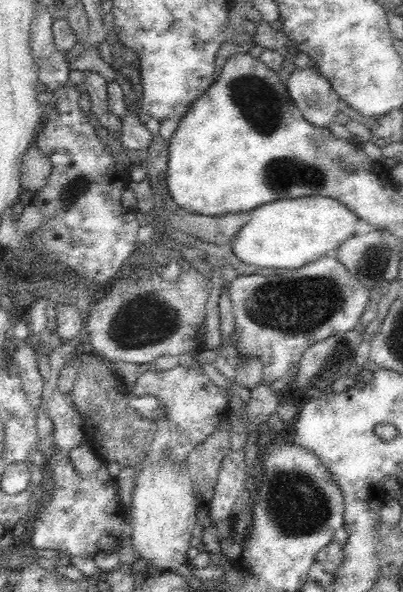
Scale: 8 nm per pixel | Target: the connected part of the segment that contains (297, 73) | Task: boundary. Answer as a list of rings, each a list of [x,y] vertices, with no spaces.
[[[296,69],[285,85],[289,96],[308,122],[318,127],[333,123],[332,119],[338,114],[340,99],[318,69]]]

